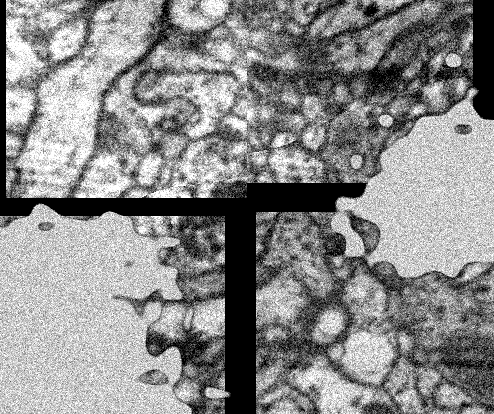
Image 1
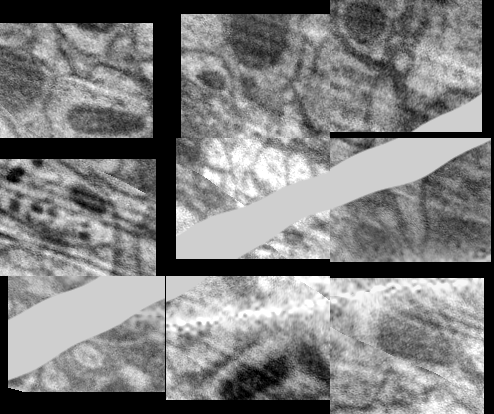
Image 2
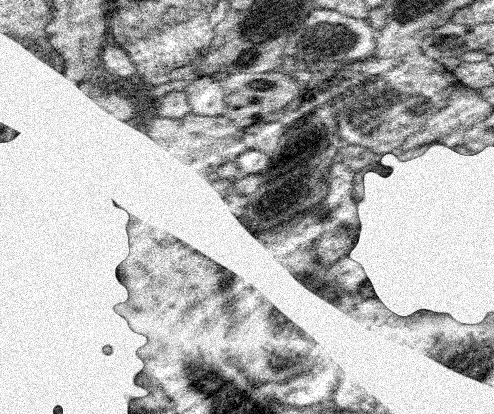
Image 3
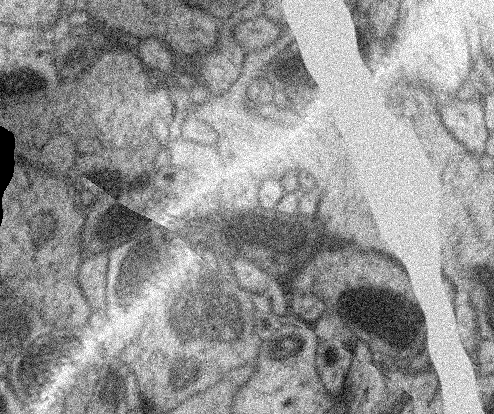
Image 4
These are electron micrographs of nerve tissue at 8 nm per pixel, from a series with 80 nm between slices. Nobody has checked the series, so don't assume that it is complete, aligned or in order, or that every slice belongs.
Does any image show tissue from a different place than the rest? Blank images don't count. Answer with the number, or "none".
1

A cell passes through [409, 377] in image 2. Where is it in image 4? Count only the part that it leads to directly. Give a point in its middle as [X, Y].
[381, 0]

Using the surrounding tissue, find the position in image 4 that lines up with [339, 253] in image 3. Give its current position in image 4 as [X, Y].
[320, 312]

